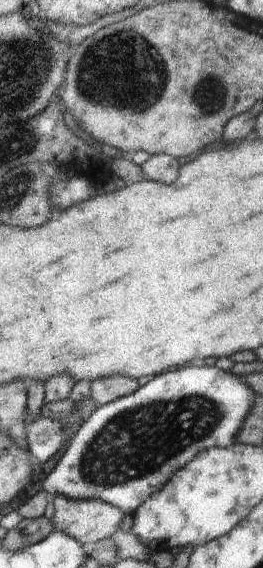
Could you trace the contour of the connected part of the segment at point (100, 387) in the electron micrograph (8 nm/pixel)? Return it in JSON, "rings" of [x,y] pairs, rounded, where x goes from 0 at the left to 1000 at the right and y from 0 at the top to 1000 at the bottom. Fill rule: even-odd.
{"rings":[[[422,658],[373,664],[346,673],[338,702],[361,713],[388,715],[479,695],[498,695],[517,685],[529,685],[521,665],[468,658]]]}

